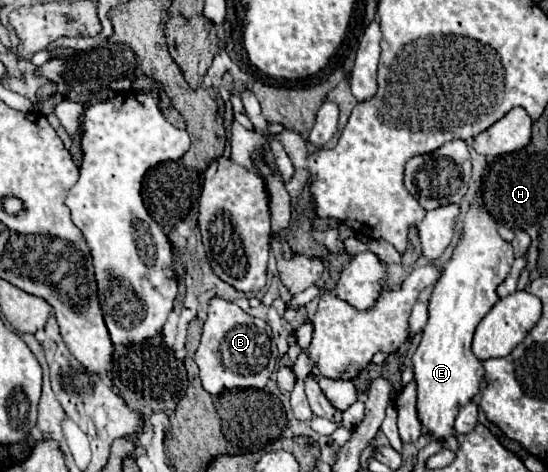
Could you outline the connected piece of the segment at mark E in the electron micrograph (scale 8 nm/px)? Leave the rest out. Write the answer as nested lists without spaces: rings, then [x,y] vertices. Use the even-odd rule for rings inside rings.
[[[472,202],[462,224],[462,236],[452,252],[452,258],[446,262],[434,290],[428,302],[428,322],[422,332],[422,340],[412,356],[414,364],[414,374],[416,374],[416,384],[418,384],[418,416],[424,428],[436,438],[446,438],[454,430],[454,420],[458,416],[460,406],[470,402],[478,390],[480,382],[484,376],[484,366],[482,360],[478,360],[472,350],[472,336],[480,320],[492,310],[492,306],[500,300],[496,288],[508,278],[510,268],[514,264],[514,250],[512,244],[500,238],[498,234],[498,222],[492,218],[492,214],[484,208],[482,202]]]

